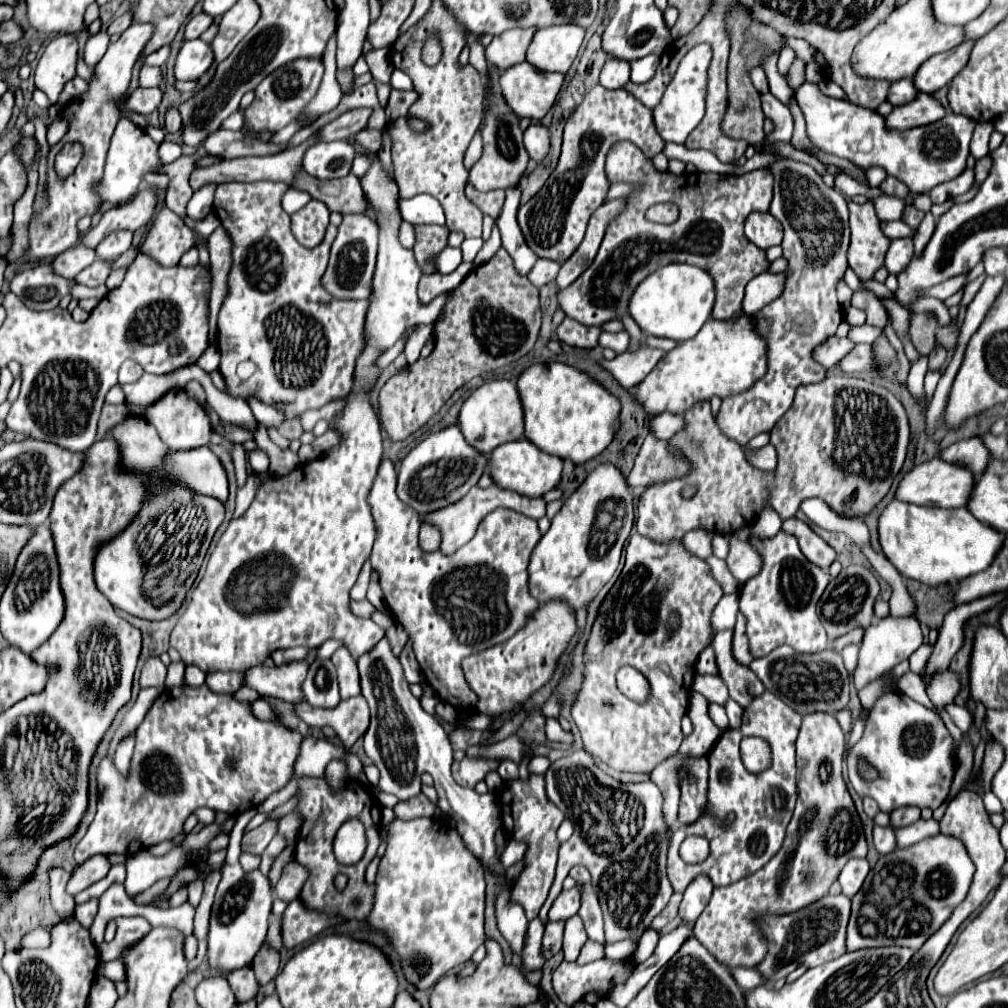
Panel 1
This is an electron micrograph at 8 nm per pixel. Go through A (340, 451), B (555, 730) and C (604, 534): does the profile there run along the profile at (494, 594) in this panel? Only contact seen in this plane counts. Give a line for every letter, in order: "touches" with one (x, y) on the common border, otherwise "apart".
A: touches (371, 510)
B: apart
C: touches (527, 572)

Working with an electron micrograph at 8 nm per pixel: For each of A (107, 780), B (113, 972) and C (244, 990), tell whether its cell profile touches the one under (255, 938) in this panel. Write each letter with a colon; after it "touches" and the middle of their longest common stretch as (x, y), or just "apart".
A: touches (246, 810)
B: apart
C: touches (238, 968)

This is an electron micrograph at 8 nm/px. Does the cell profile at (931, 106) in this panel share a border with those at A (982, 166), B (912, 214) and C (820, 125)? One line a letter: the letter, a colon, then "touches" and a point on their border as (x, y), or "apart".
A: apart
B: apart
C: touches (914, 127)

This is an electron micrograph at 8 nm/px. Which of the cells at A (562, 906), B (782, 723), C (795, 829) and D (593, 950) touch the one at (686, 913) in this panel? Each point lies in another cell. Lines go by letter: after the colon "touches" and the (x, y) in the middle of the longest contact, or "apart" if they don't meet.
A: apart
B: touches (696, 876)
C: touches (704, 907)
D: apart

